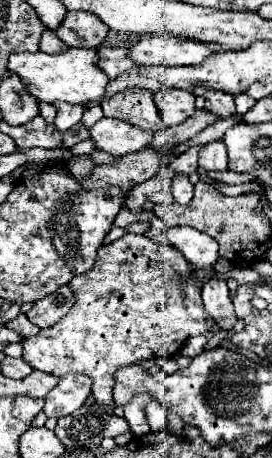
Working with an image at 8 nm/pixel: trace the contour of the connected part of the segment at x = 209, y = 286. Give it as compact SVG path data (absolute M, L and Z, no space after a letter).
M210 272L206 282L204 282L202 302L204 302L206 312L216 320L216 324L222 330L232 330L232 326L236 322L232 298L230 298L230 292L228 292L226 280L218 278L216 272Z

